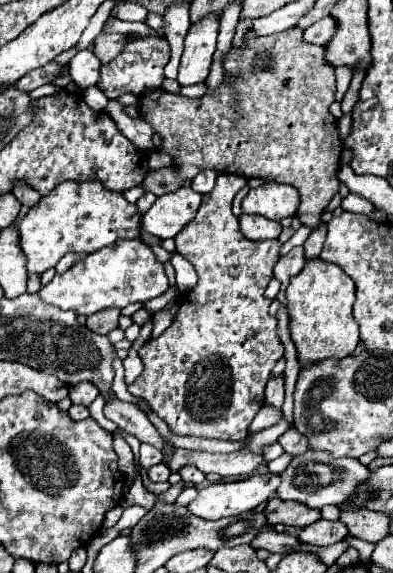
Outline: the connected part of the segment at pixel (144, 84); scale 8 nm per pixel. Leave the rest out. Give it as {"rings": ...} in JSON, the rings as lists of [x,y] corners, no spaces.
{"rings":[[[127,34],[127,44],[123,50],[107,64],[101,66],[101,78],[97,82],[97,88],[105,92],[109,100],[119,98],[127,92],[131,94],[145,94],[161,88],[161,82],[165,80],[163,68],[169,62],[171,50],[163,34]]]}

